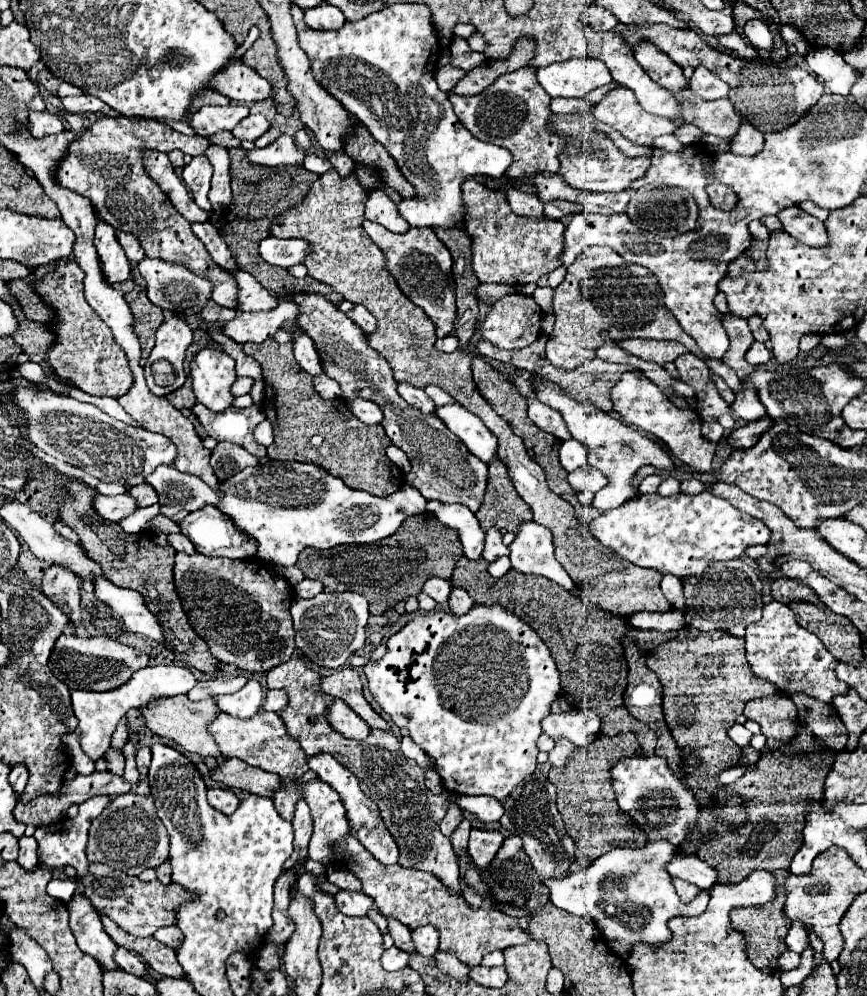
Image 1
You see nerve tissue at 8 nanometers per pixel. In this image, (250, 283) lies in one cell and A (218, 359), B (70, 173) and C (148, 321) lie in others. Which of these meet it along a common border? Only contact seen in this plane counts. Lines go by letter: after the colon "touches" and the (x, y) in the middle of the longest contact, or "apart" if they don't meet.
A: apart
B: touches (237, 289)
C: apart

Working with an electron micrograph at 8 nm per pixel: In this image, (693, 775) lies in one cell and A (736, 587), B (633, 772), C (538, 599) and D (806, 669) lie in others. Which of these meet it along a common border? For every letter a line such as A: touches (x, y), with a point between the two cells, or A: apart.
A: touches (713, 630)
B: touches (685, 783)
C: touches (664, 642)
D: touches (753, 673)

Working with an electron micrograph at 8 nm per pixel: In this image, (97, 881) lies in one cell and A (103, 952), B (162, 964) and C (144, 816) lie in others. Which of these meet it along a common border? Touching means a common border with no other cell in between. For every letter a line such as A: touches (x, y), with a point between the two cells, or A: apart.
A: touches (92, 903)
B: touches (123, 929)
C: touches (114, 868)

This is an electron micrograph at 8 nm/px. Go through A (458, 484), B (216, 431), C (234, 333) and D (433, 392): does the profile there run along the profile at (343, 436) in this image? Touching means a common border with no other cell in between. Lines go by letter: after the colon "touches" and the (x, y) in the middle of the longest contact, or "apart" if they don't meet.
A: touches (386, 434)
B: touches (263, 410)
C: touches (258, 342)
D: apart

